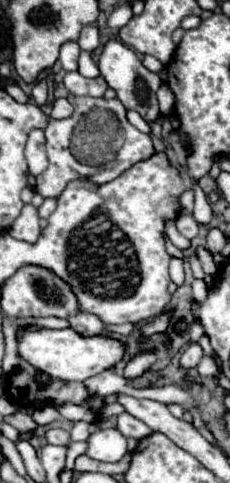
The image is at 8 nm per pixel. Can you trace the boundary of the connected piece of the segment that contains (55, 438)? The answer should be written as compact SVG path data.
M50 429L50 431L46 431L44 437L46 437L48 443L52 443L52 445L64 445L64 447L68 447L68 445L72 443L70 433L64 431L64 429Z

